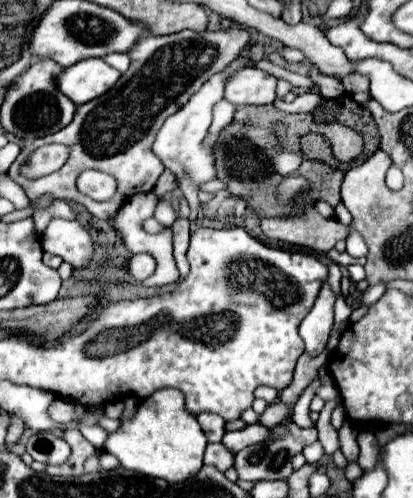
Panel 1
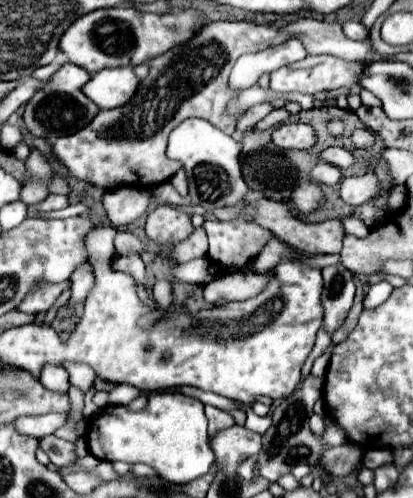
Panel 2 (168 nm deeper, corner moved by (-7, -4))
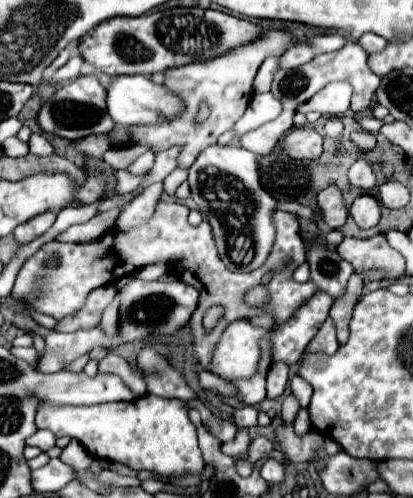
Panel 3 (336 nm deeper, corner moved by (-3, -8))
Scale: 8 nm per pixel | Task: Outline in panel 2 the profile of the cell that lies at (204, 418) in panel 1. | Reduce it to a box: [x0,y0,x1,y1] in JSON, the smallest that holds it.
[206,406,234,438]

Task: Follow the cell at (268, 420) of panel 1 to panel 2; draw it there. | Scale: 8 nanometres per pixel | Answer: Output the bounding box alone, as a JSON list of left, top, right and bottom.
[246,410,272,434]

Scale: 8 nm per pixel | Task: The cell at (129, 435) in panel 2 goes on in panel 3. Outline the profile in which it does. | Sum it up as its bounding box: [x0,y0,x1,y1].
[36,394,204,478]

